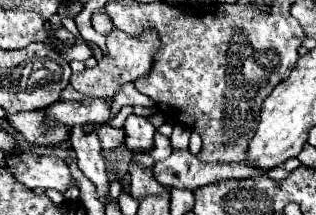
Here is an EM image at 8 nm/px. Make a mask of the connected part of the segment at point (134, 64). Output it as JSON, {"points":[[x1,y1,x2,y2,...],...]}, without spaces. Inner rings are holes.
{"points":[[116,29,106,37,106,45,108,45,108,55,102,57,94,69,86,69,84,73,72,75,70,85,88,97,112,97,124,83,144,77,152,69,152,59,160,47,160,39,154,31,148,31,144,41,144,39,132,39]]}

